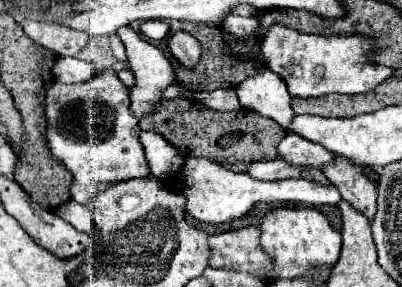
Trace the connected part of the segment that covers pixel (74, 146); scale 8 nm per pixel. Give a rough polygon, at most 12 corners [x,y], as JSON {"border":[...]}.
{"border":[[113,68],[45,96],[47,146],[89,206],[149,176]]}

